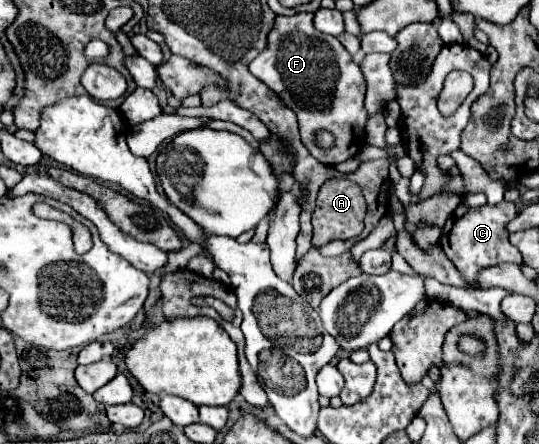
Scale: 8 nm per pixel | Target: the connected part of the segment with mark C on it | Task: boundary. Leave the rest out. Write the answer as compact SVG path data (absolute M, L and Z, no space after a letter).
M501 201L499 205L483 205L477 209L459 207L445 223L441 235L441 247L445 255L453 261L453 265L463 273L463 277L473 283L477 273L483 267L497 265L497 263L521 263L521 253L509 243L509 235L505 233L505 223L515 217L515 203Z

